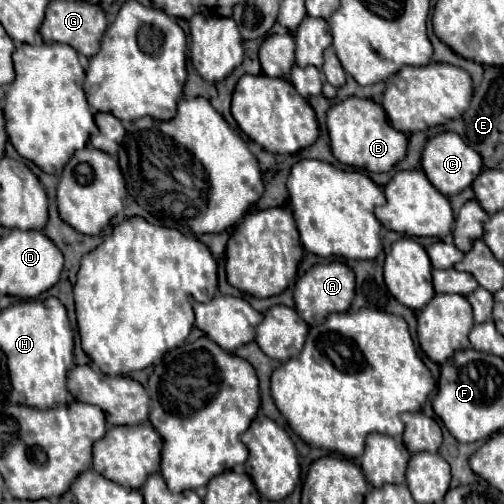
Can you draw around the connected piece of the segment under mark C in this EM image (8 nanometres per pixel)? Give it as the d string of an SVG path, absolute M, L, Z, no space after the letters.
M444 131L444 133L428 139L428 143L424 147L424 153L422 153L422 169L428 175L430 183L440 193L450 197L450 195L460 193L462 189L466 189L468 185L472 185L472 181L482 171L482 157L480 157L478 151L474 151L470 145L466 145L458 133Z

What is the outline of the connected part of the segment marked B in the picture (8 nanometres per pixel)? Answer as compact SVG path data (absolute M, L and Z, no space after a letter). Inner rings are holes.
M348 97L332 105L328 109L328 133L332 153L340 163L372 173L390 171L400 159L404 159L408 147L408 137L390 125L384 107L372 99Z

